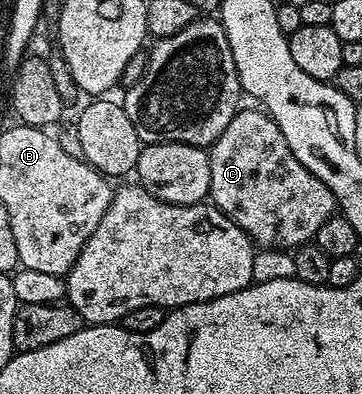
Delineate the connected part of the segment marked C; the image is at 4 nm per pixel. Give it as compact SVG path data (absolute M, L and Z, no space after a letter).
M263 108L240 109L232 113L226 131L222 131L220 138L207 150L210 163L210 194L211 204L223 211L227 217L257 246L266 249L295 250L297 247L307 245L316 236L316 232L327 220L337 212L336 196L290 151L290 143L286 143L286 135L274 123L274 119L264 112Z

